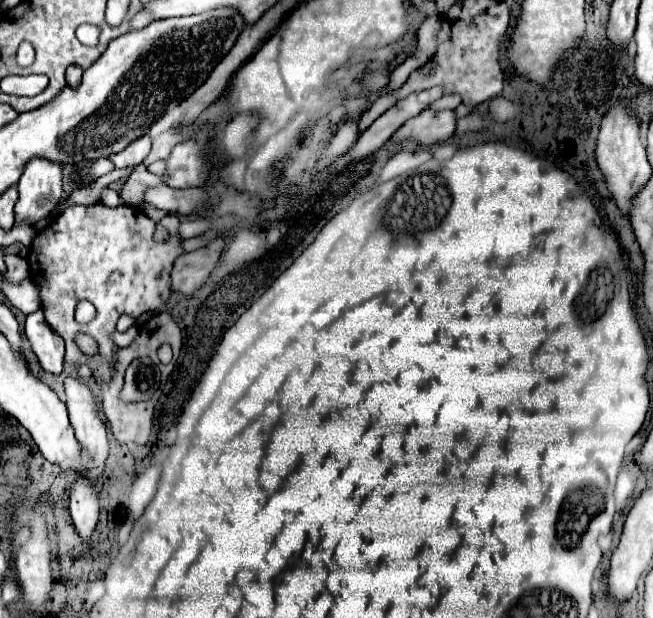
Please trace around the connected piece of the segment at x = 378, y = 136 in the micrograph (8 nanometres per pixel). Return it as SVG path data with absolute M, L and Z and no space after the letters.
M430 87L424 91L416 91L410 93L406 99L398 101L394 107L390 107L384 115L380 115L358 139L358 143L354 145L354 149L344 155L342 159L338 159L330 171L336 171L338 167L346 165L352 159L362 159L372 151L378 151L408 119L416 117L420 111L424 111L430 103L434 103L436 99L440 99L444 95L444 89L440 87Z

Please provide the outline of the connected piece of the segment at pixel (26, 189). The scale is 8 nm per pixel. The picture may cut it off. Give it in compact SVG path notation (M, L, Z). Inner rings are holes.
M34 157L24 167L18 181L20 199L16 203L16 221L34 225L46 219L62 197L62 167L60 163Z

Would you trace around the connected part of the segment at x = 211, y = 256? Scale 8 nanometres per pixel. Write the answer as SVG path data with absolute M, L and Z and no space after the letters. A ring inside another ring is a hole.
M214 239L210 245L184 253L174 261L172 273L170 273L170 289L172 293L192 295L210 275L214 265L220 259L224 247L224 239Z

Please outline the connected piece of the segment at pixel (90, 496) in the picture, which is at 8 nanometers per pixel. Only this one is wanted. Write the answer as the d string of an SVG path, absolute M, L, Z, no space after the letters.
M80 477L72 485L70 493L70 517L72 521L84 521L84 523L74 523L78 535L84 539L84 543L90 541L96 519L98 519L98 497L96 491L90 487L92 483L84 477Z

